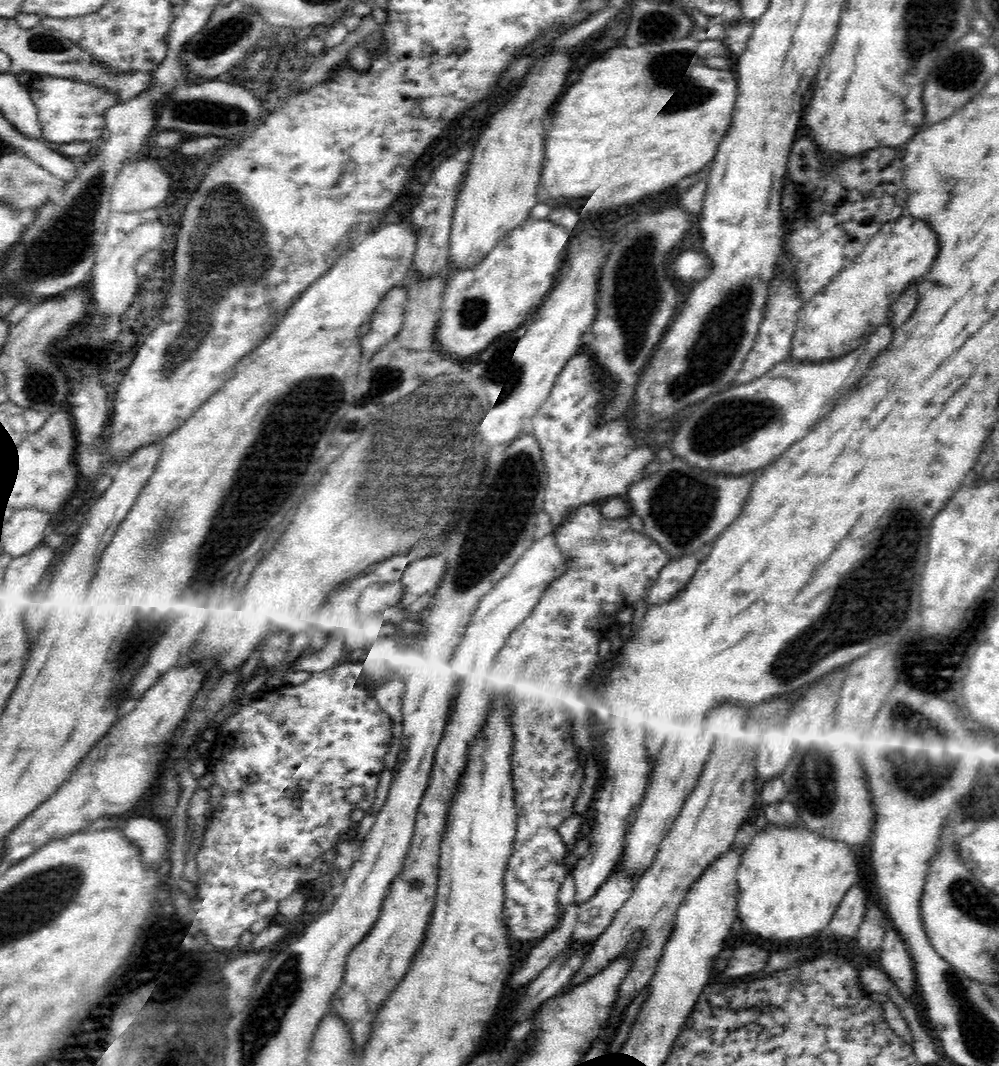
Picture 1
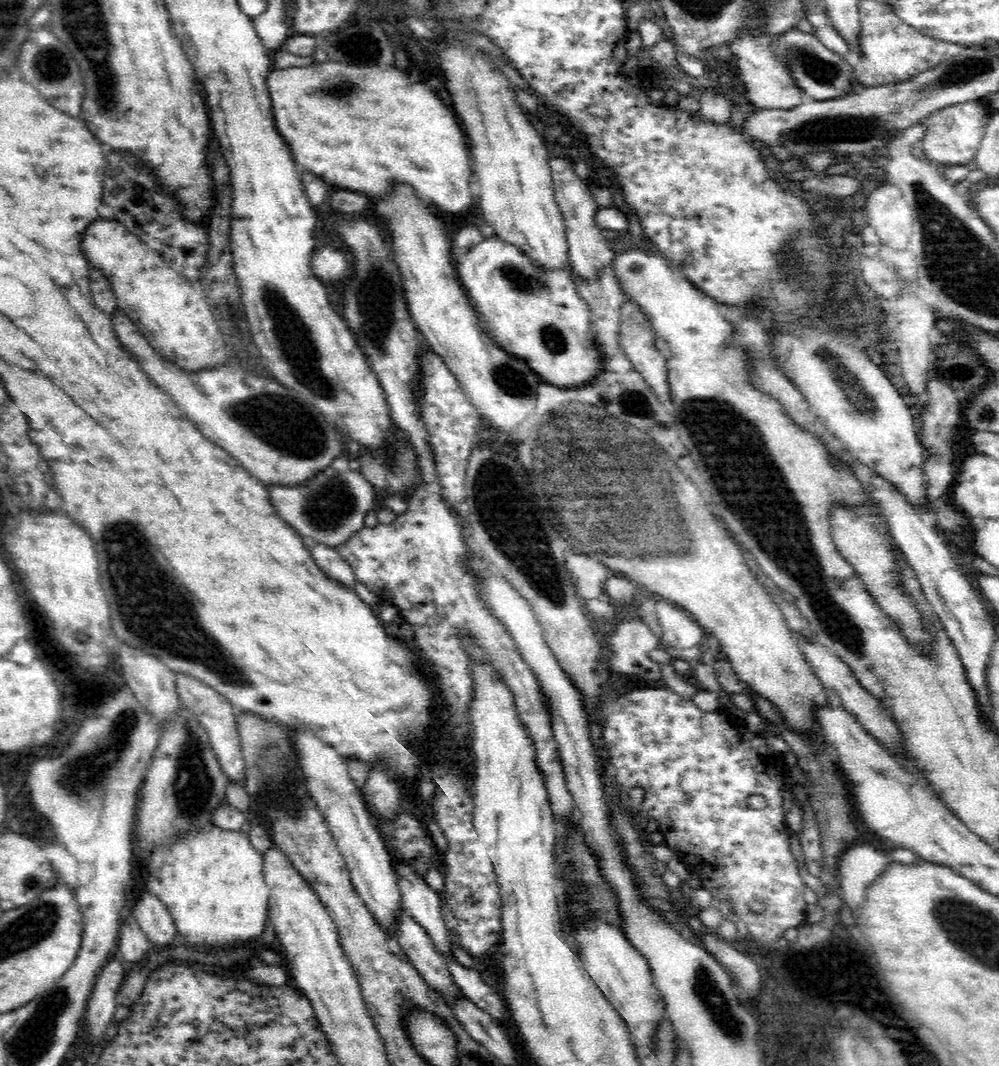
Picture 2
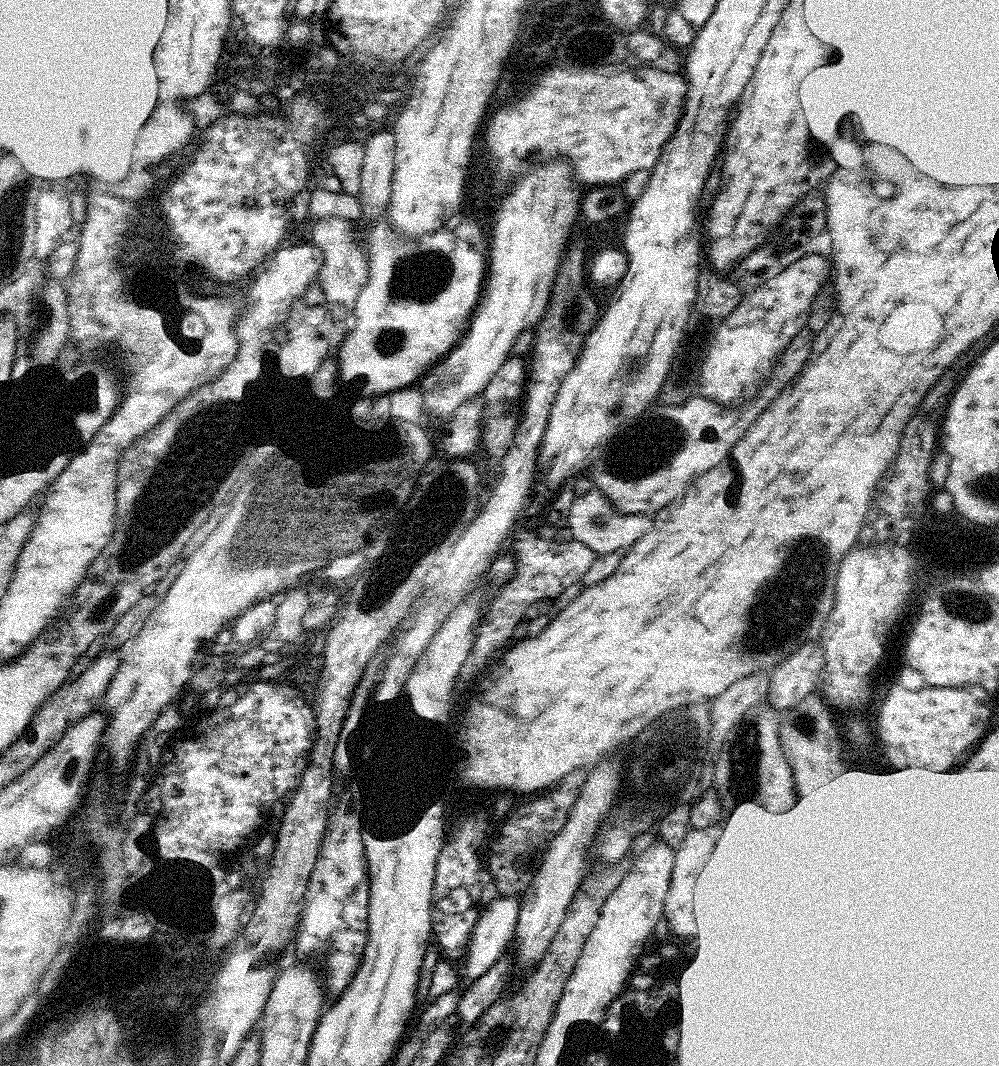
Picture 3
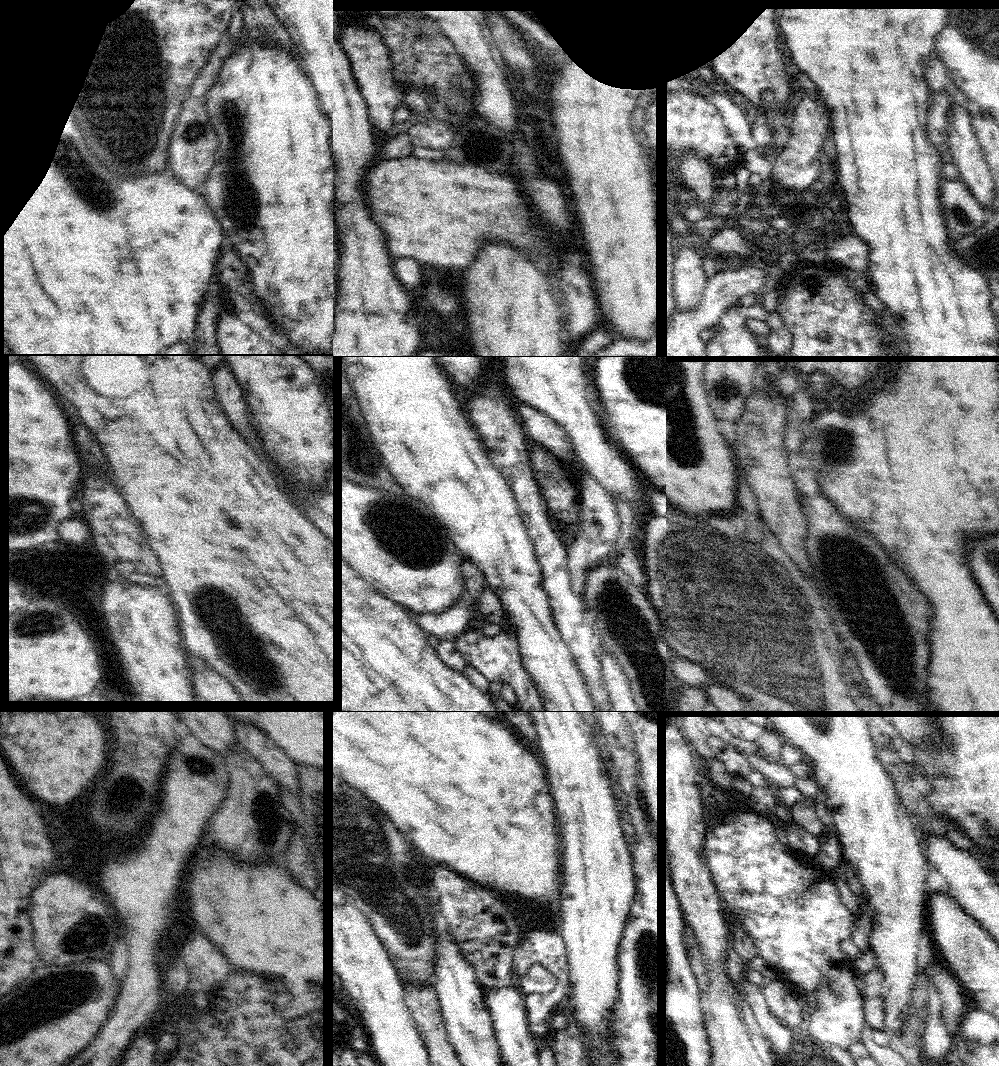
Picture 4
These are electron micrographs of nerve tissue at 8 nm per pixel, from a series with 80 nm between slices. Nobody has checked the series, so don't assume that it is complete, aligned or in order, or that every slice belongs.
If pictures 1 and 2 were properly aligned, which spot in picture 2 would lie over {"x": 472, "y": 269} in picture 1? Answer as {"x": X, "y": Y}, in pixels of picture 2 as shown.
{"x": 551, "y": 288}

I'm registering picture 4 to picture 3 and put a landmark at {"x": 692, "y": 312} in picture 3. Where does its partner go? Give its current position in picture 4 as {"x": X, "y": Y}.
{"x": 346, "y": 374}

